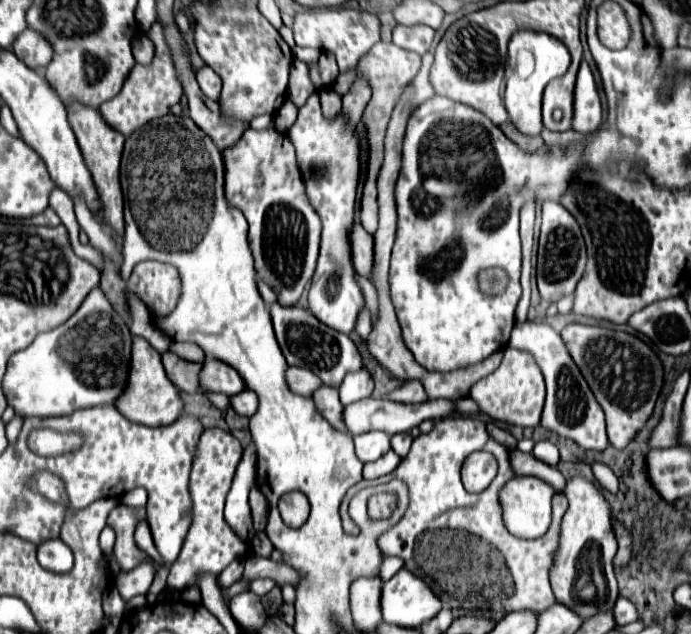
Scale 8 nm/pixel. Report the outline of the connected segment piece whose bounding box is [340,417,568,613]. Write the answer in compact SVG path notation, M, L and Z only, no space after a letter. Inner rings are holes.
M446 417L436 421L430 433L414 437L408 455L392 473L378 477L376 481L362 479L348 489L340 505L342 525L346 533L356 531L356 525L348 517L348 503L360 487L382 483L384 479L402 479L410 487L410 509L396 527L380 537L378 545L384 555L404 559L404 567L408 567L412 575L420 577L450 609L542 613L556 601L550 589L548 569L558 545L560 521L568 509L568 499L564 493L554 495L550 529L542 539L516 539L506 531L498 503L500 487L513 477L515 473L508 463L508 449L488 437L484 421ZM472 451L490 451L500 463L498 475L482 493L468 493L460 481L462 463Z

